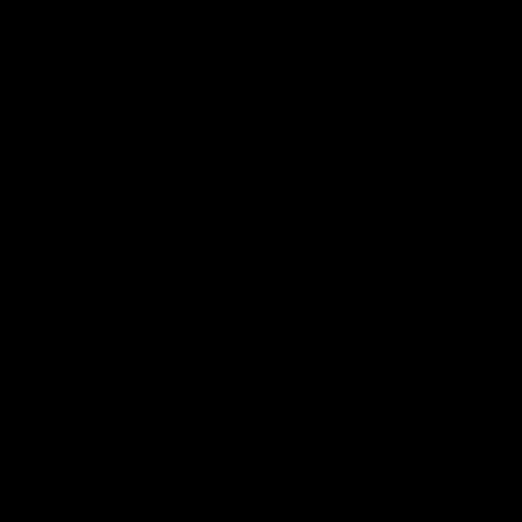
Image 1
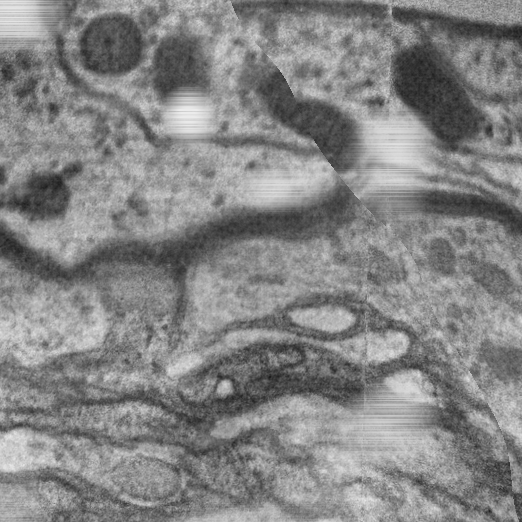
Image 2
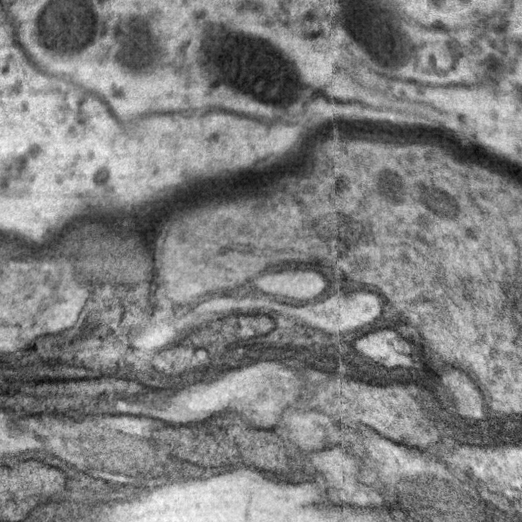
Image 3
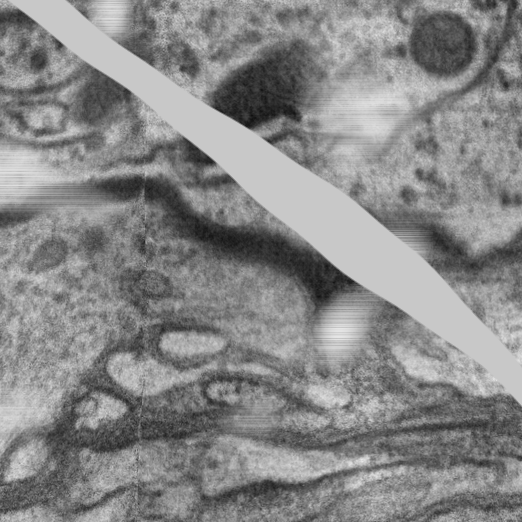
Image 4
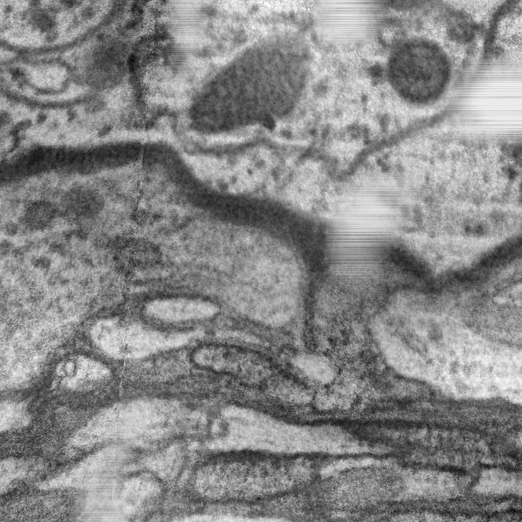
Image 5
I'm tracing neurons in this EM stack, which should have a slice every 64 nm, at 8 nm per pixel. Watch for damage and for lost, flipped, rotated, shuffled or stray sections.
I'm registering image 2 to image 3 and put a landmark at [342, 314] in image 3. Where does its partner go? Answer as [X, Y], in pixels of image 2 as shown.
[369, 349]

